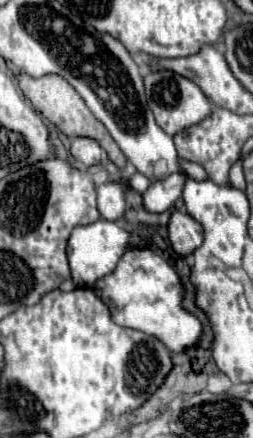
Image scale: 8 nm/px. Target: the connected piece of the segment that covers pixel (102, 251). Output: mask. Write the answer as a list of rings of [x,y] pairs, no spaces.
[[[99,218],[97,222],[91,222],[85,226],[75,226],[69,236],[69,242],[67,242],[67,258],[69,258],[73,284],[77,288],[91,288],[101,276],[113,272],[115,264],[119,262],[127,244],[143,244],[143,240],[137,234],[129,234],[129,232],[121,230],[115,222]]]

